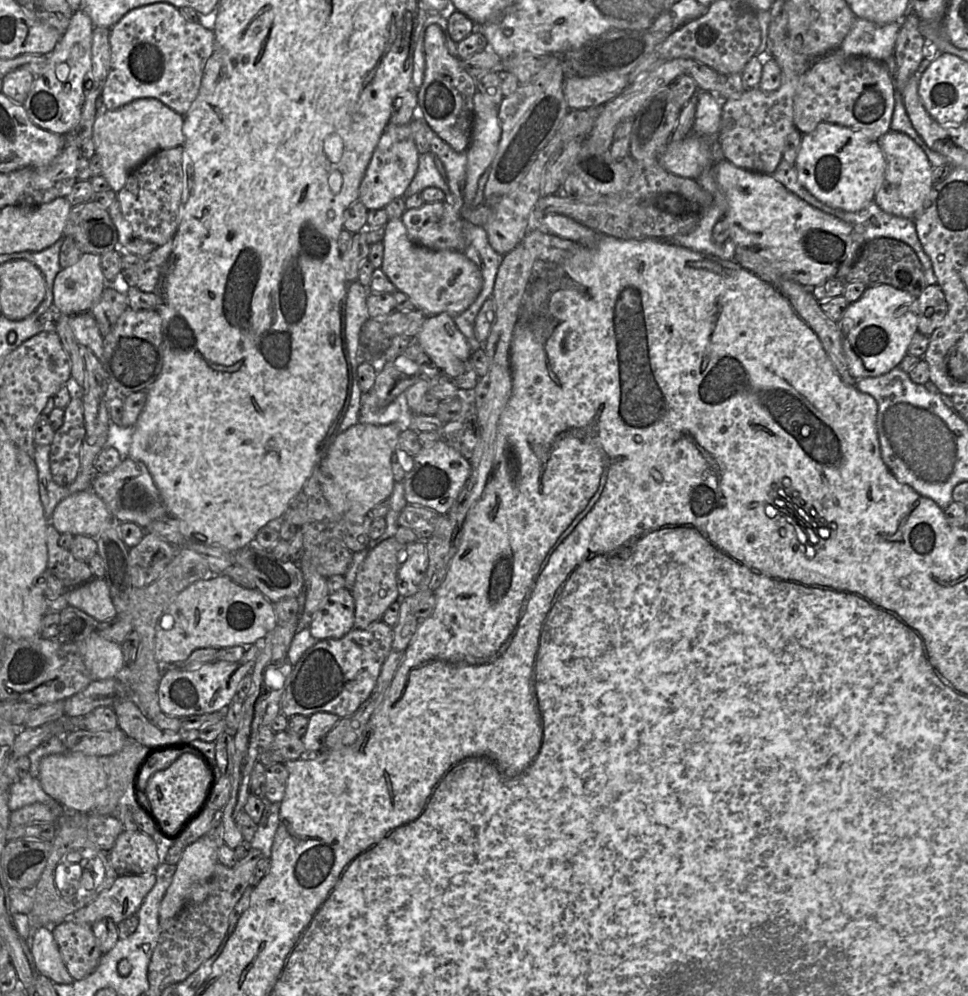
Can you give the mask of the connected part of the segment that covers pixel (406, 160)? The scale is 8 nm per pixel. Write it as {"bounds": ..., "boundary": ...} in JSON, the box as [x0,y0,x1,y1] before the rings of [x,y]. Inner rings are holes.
{"bounds":[359,124,420,210],"boundary":[[[388,124],[376,146],[360,184],[359,201],[368,210],[385,208],[394,199],[405,194],[418,168],[420,153],[409,124]]]}

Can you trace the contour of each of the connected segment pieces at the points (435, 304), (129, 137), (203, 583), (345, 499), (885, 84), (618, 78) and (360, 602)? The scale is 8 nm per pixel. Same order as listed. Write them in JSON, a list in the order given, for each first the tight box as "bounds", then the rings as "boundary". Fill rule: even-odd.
[{"bounds":[381,219,483,317],"boundary":[[[402,219],[387,222],[382,243],[384,252],[381,270],[398,291],[409,296],[415,309],[427,317],[444,312],[456,317],[478,297],[483,286],[482,273],[463,251],[431,250],[415,243],[409,237]]]},{"bounds":[93,98,184,193],"boundary":[[[155,98],[136,99],[96,117],[93,126],[95,151],[102,163],[102,176],[118,193],[130,173],[158,151],[184,146],[184,116]]]},{"bounds":[155,574,277,666],"boundary":[[[208,574],[181,591],[156,624],[155,658],[163,666],[183,662],[198,648],[248,648],[277,625],[274,604],[258,589],[241,586],[225,575]]]},{"bounds":[319,423,404,519],"boundary":[[[357,423],[334,438],[319,463],[322,493],[331,508],[345,519],[362,519],[378,503],[387,500],[394,488],[392,455],[404,424],[373,425]]]},{"bounds":[794,50,894,141],"boundary":[[[835,50],[812,62],[801,76],[794,96],[794,127],[807,134],[819,123],[829,122],[860,131],[877,141],[890,130],[894,107],[893,75],[883,62]]]},{"bounds":[563,75,629,110],"boundary":[[[628,75],[567,76],[563,93],[569,110],[604,106],[629,85]]]},{"bounds":[350,536,402,629],"boundary":[[[393,536],[376,545],[361,563],[350,591],[355,604],[354,628],[366,629],[372,622],[381,620],[386,609],[400,598],[397,571],[398,553],[402,547]]]}]

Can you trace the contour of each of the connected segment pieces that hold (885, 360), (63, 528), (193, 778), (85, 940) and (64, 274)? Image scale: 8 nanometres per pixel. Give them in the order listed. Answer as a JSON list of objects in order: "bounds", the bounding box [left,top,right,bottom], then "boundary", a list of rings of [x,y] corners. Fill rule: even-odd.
[{"bounds":[837,285,918,379],"boundary":[[[891,285],[870,286],[866,288],[858,300],[848,305],[837,324],[851,376],[855,379],[878,377],[897,367],[907,354],[911,340],[918,331],[917,298],[907,291],[897,289]]]},{"bounds":[52,490,114,537],"boundary":[[[92,490],[73,493],[63,499],[52,515],[58,532],[96,537],[112,522],[114,516],[104,501]]]},{"bounds":[146,752,210,831],"boundary":[[[186,752],[167,769],[156,772],[150,778],[146,791],[152,810],[165,830],[174,831],[187,814],[200,806],[209,780],[210,773],[205,764],[194,754]]]},{"bounds":[52,919,103,980],"boundary":[[[67,919],[52,927],[66,968],[74,980],[91,974],[103,955],[94,936],[92,925]]]},{"bounds":[53,253,107,315],"boundary":[[[84,253],[77,263],[57,274],[53,284],[53,307],[60,315],[91,312],[107,283],[101,269],[101,255]]]}]

